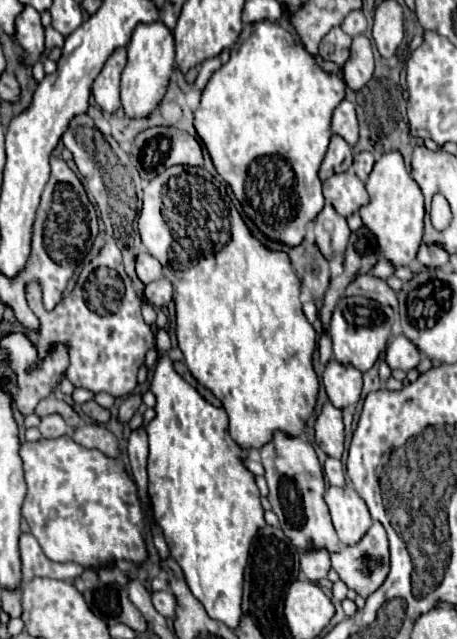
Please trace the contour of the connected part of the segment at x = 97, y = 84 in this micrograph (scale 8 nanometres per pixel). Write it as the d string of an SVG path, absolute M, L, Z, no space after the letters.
M117 48L117 52L113 52L113 56L109 56L103 70L99 72L99 76L93 82L93 98L101 106L101 110L107 114L115 114L121 108L119 78L125 68L125 62L127 62L127 50Z

